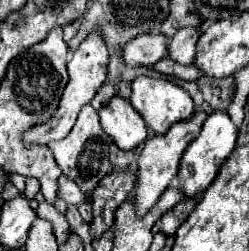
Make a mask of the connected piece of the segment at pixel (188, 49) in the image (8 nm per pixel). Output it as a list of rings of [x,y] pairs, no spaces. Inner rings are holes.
[[[193,26],[179,28],[173,38],[169,38],[169,58],[179,62],[179,64],[193,64],[195,56],[195,46],[199,40],[201,32]]]

